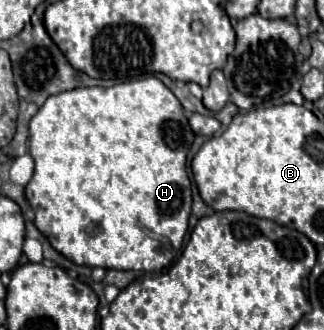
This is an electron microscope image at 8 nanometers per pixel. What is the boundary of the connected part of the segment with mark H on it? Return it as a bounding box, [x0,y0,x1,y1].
[26,77,194,273]

